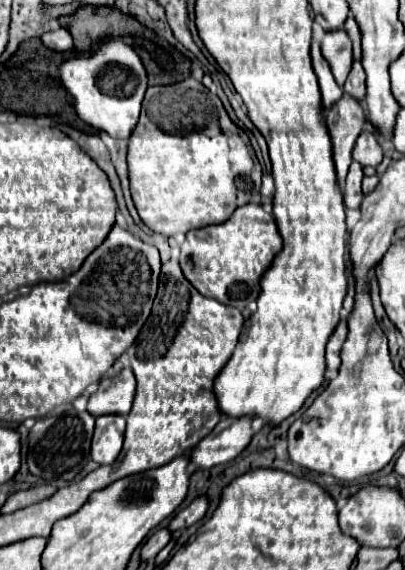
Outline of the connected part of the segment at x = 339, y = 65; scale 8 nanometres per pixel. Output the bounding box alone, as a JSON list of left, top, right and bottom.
[321,31,353,87]

